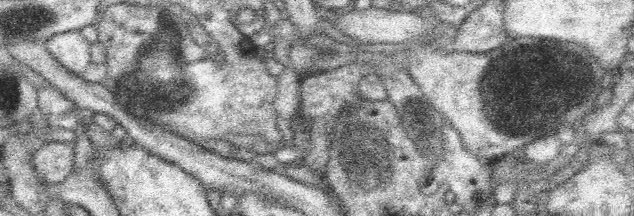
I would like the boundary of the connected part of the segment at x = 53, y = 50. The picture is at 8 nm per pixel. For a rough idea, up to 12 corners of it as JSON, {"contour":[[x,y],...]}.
{"contour":[[80,31],[46,41],[50,55],[83,75],[91,63],[91,42]]}

